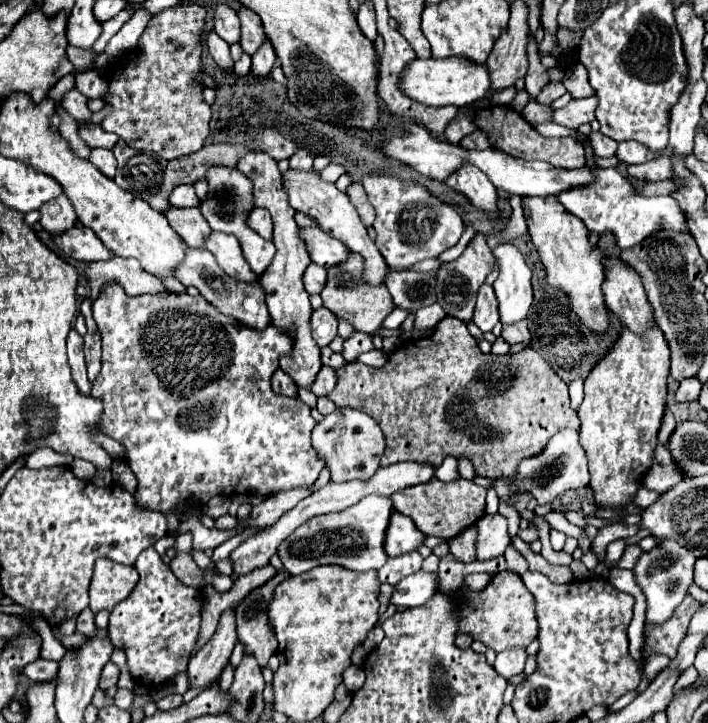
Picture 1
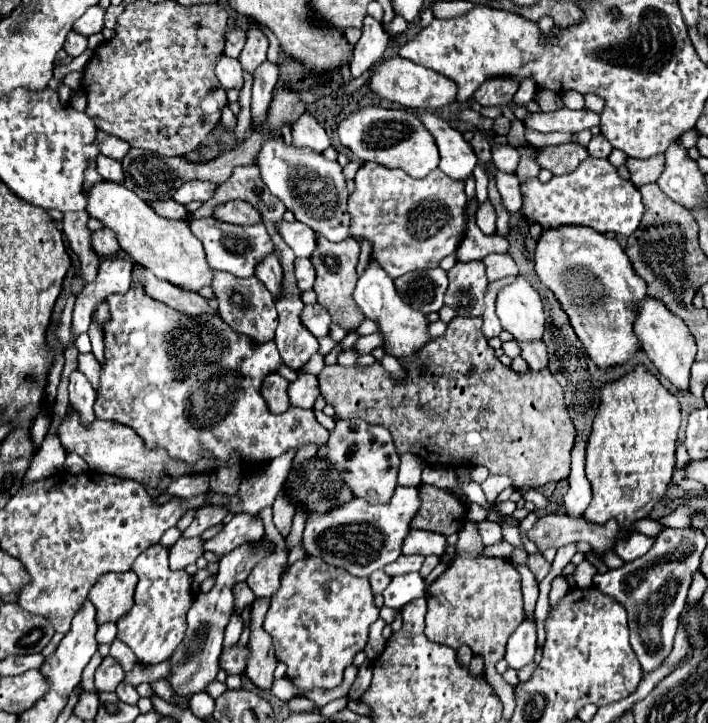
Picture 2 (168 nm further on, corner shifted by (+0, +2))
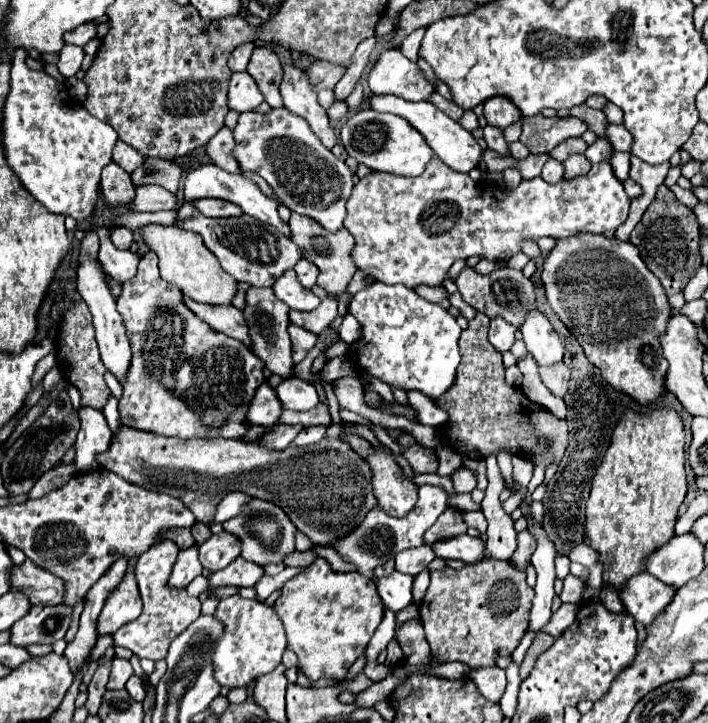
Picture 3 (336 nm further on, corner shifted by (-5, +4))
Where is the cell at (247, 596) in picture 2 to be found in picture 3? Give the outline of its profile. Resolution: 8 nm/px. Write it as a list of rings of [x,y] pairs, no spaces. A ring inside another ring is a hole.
[[[243,557],[235,559],[229,567],[225,567],[223,571],[215,571],[211,573],[209,580],[209,589],[202,593],[198,598],[203,603],[208,597],[212,589],[223,586],[223,581],[235,581],[233,585],[237,587],[255,587],[255,583],[263,577],[263,567],[251,561],[245,561]]]

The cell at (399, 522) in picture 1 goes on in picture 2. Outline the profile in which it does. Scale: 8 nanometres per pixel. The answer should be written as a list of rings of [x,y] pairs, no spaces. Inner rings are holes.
[[[410,531],[406,541],[404,541],[404,547],[402,547],[402,553],[404,555],[436,555],[436,557],[442,557],[446,553],[446,537],[438,535],[438,533],[426,533],[426,531]]]

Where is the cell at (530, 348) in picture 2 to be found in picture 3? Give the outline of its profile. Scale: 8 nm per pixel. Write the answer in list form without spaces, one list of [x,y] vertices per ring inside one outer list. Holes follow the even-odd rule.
[[[559,361],[559,363],[555,363],[555,365],[539,367],[539,375],[541,375],[541,381],[549,387],[549,391],[555,393],[557,397],[563,397],[563,395],[567,393],[569,369],[565,367],[563,361]]]

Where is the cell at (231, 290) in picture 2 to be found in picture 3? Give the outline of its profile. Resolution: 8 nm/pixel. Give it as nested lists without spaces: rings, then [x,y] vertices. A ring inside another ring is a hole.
[[[249,287],[245,295],[243,315],[249,327],[249,337],[253,345],[253,353],[265,361],[271,373],[281,375],[283,379],[293,375],[293,361],[291,361],[291,341],[287,335],[289,325],[289,307],[275,299],[271,287]]]

